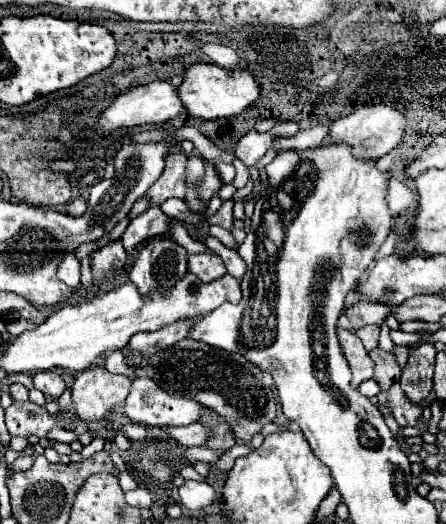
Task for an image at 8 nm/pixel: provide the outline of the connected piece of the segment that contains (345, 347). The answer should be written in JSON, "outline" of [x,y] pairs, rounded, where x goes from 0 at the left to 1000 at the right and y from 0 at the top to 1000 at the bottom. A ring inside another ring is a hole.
{"outline":[[[758,624],[758,651],[762,651],[767,674],[789,704],[789,739],[798,742],[812,727],[821,727],[839,716],[839,689],[821,674],[821,666],[798,635]]]}

